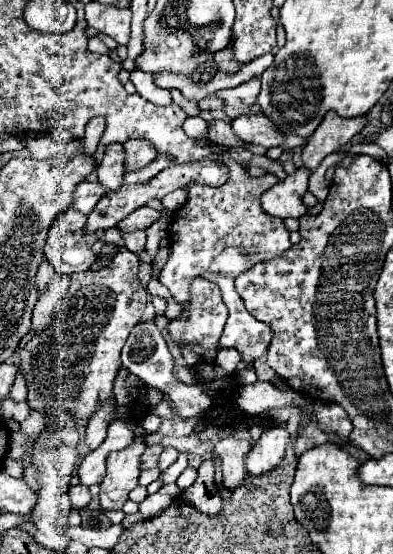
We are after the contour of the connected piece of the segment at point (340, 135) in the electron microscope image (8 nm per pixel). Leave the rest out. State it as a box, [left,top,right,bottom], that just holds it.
[303,111,367,171]

